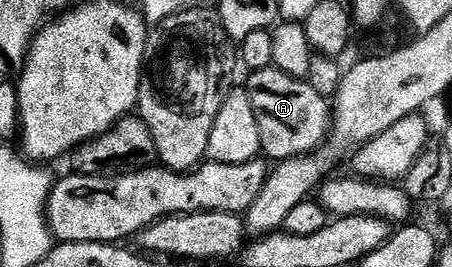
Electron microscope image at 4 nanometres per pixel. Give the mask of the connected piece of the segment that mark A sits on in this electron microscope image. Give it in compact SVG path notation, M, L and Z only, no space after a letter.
M274 67L253 72L247 78L246 91L262 134L260 146L269 161L311 156L328 139L332 123L330 100L318 94L307 79L291 76Z

